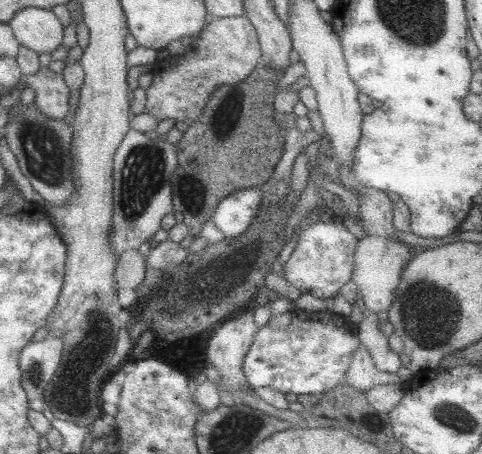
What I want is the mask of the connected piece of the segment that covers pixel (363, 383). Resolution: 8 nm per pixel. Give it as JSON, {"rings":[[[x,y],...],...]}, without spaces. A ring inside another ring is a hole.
{"rings":[[[360,343],[358,349],[354,351],[354,357],[352,357],[352,363],[350,363],[348,371],[344,373],[342,383],[366,393],[376,385],[400,382],[401,378],[397,372],[385,373],[378,370],[370,351]]]}

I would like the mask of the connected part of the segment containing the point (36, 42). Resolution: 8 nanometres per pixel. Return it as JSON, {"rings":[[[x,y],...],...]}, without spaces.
{"rings":[[[24,7],[8,23],[19,44],[38,55],[52,53],[62,45],[65,27],[51,9]]]}

